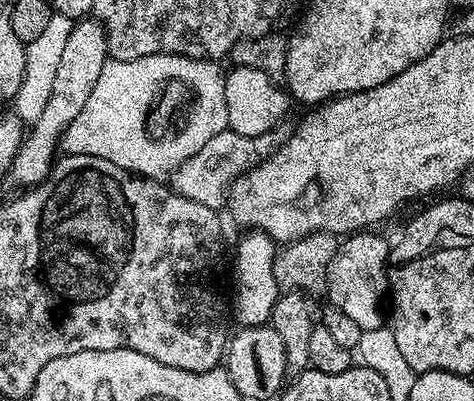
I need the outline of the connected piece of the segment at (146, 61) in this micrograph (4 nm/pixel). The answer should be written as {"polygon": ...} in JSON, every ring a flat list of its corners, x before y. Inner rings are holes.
{"polygon":[[156,54,155,56,143,56,139,60,131,60,124,62,123,60,110,60,103,64,103,72,99,72,99,80,95,80,95,88,91,88,91,96,87,96,87,104,83,104,83,110,79,112,79,116,75,116,75,120,71,120,71,124,65,129,64,136,61,137,60,149,65,154,82,154,83,156,99,156,99,160,111,160,111,164,115,164,119,168,128,170,131,174,140,174,142,178,151,178,154,180,165,180,172,175,174,170,179,168,179,164,183,164,183,160,191,160,191,156,195,156,195,152,199,152,199,148,203,148,203,144,207,144,207,140,211,140,211,136,219,136,219,132,223,132,229,125,227,120,227,96,225,90,211,90,209,100,203,100,203,108,193,116,191,124,185,128,185,132,169,142,169,146,153,146,153,142,149,142,149,138,145,138,143,134,143,114,145,114,145,104,151,100,151,94,163,86,167,82,167,78,175,76,189,76,193,74,193,80,209,80,211,88,225,88,226,71,221,70,222,63,217,60,207,58,188,58,187,56,179,56,178,54],[203,72,203,76,199,78,197,74]]}

